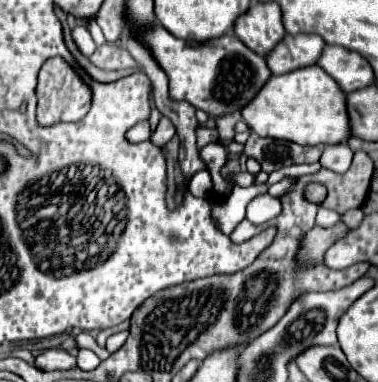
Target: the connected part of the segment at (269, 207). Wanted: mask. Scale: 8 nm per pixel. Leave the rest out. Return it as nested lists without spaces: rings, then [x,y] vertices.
[[[258,195],[246,207],[246,219],[254,225],[262,225],[282,213],[282,201],[272,195]]]

